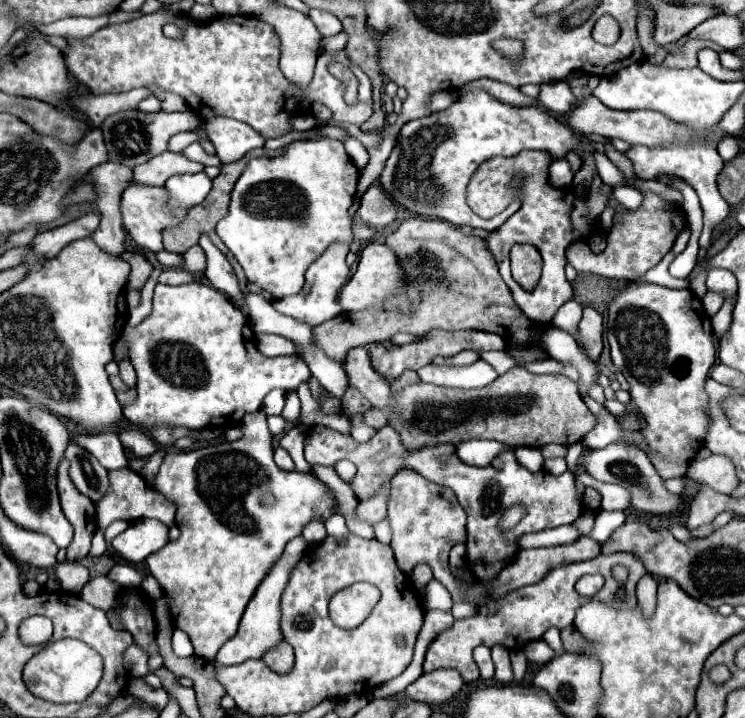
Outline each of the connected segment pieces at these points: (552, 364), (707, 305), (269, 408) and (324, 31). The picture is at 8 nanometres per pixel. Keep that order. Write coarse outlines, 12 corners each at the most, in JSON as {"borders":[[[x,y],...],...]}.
{"borders":[[[554,359],[521,365],[532,373],[560,373]],[[708,291],[702,297],[706,313],[712,317],[722,307],[724,295]],[[272,389],[262,403],[266,415],[280,415],[286,391]],[[310,9],[308,17],[323,38],[342,31],[332,13]]]}

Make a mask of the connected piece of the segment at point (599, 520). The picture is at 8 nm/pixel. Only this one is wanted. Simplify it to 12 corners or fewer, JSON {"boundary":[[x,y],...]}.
{"boundary":[[600,511],[590,537],[604,543],[626,517],[622,511]]}

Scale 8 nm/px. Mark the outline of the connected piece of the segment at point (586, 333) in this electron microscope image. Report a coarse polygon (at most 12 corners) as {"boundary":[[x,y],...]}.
{"boundary":[[584,307],[578,329],[588,355],[602,353],[602,315]]}

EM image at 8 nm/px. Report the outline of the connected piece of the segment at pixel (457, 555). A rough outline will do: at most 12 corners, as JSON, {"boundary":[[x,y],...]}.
{"boundary":[[456,543],[450,551],[450,565],[464,565],[464,551],[462,543]]}

